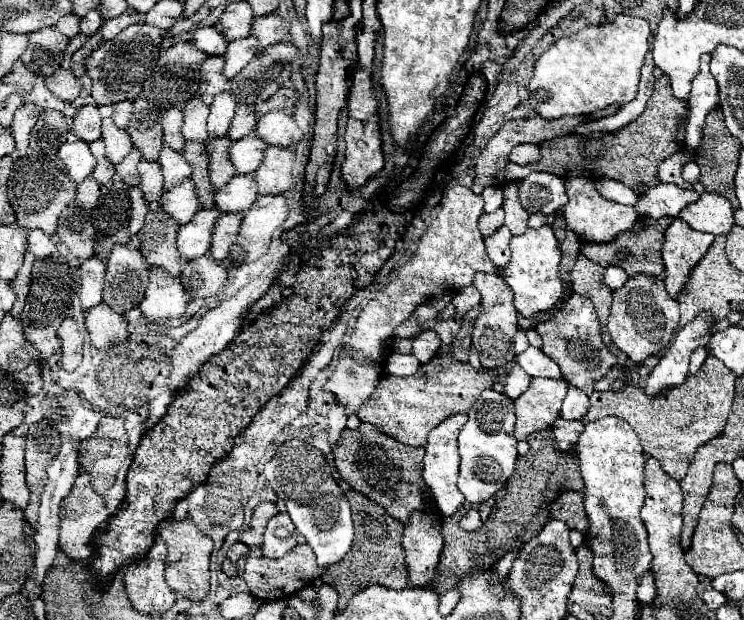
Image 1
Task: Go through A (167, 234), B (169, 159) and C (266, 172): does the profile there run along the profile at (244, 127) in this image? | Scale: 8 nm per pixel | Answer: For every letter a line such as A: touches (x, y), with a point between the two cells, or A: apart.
A: apart
B: apart
C: apart

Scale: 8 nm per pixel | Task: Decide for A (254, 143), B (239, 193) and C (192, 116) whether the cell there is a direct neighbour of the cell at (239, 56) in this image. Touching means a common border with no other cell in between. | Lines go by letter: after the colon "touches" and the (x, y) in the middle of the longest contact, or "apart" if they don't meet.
A: apart
B: apart
C: apart

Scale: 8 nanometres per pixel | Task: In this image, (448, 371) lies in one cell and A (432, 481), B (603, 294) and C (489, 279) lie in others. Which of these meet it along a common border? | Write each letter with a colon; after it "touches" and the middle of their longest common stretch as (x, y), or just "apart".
A: touches (441, 422)
B: apart
C: touches (478, 292)

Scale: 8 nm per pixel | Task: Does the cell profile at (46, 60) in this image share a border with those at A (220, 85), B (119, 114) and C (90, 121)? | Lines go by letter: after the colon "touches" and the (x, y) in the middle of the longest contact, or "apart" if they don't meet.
A: apart
B: apart
C: apart

